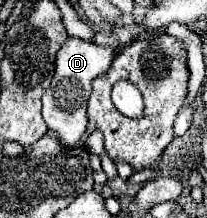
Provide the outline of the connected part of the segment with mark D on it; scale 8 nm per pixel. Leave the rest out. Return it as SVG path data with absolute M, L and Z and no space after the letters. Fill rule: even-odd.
M70 37L62 45L62 49L56 53L56 71L54 71L50 87L42 95L42 117L48 129L56 133L56 137L66 147L74 147L80 141L82 133L86 131L86 123L88 123L86 103L90 99L92 81L110 69L110 63L114 61L114 57L116 57L114 47L94 45L78 37Z

